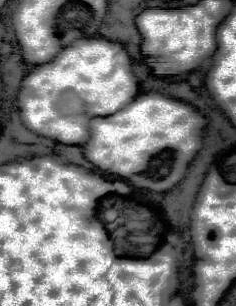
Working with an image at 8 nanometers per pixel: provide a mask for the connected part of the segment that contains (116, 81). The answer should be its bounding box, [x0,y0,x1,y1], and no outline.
[19,36,139,144]

